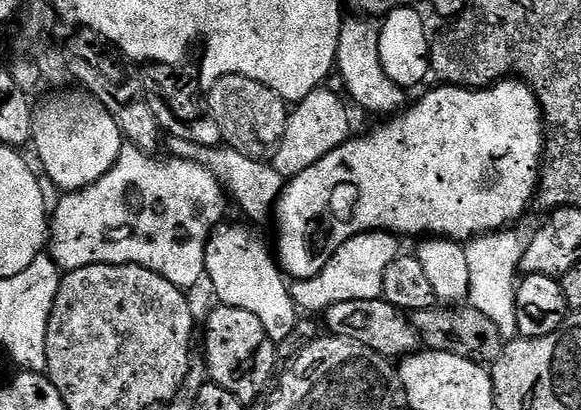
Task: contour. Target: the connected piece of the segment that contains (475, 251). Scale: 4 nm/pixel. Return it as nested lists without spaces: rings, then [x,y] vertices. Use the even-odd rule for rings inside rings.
[[[515,230],[490,231],[486,235],[477,235],[466,247],[467,264],[470,269],[470,285],[467,302],[478,313],[486,313],[490,321],[494,321],[498,333],[505,341],[517,338],[518,317],[516,316],[516,288],[518,286],[518,272],[520,271],[520,258],[524,255],[524,243],[515,235]]]

